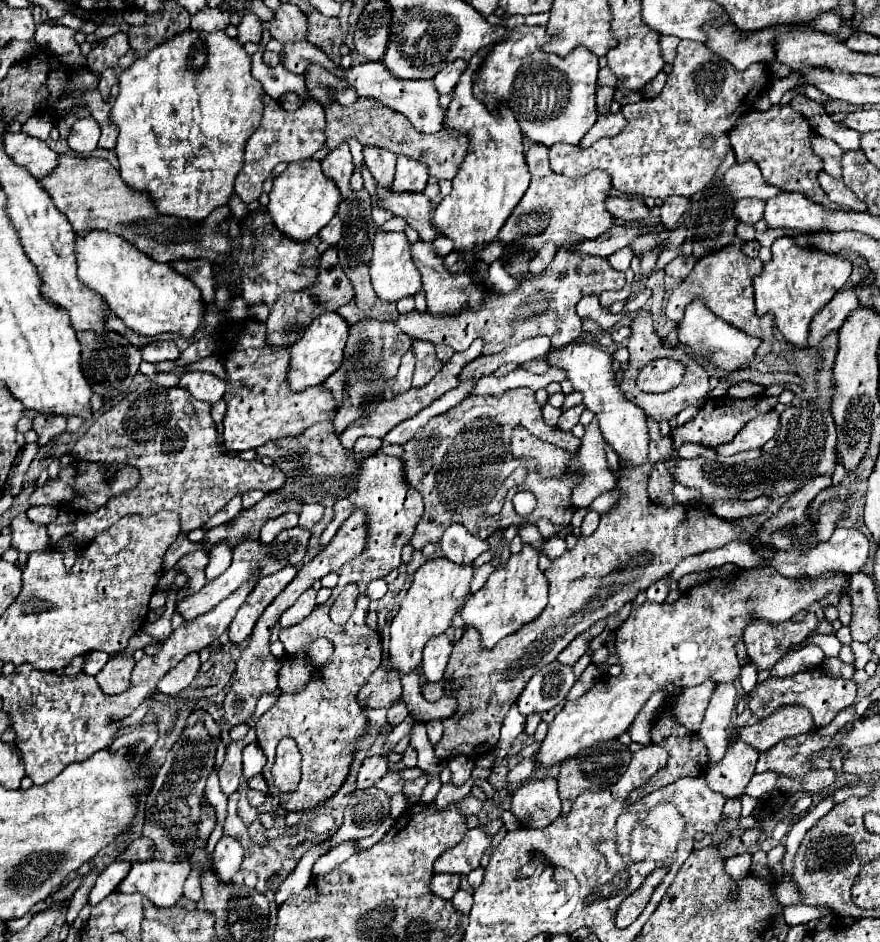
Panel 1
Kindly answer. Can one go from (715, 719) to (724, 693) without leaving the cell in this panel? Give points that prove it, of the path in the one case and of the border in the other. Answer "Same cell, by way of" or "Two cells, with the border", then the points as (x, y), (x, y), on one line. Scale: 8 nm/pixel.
Same cell, by way of (721, 706)

